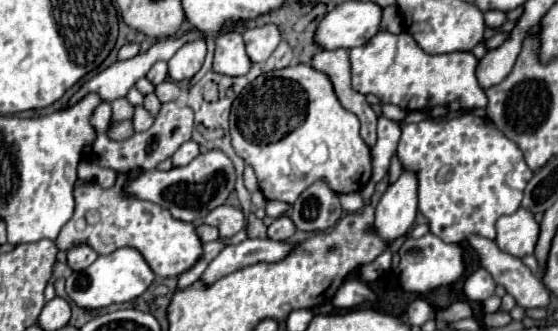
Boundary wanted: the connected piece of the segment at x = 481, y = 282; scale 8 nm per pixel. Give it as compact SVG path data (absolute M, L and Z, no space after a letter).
M483 267L473 271L463 285L463 293L467 295L469 301L485 301L487 297L493 295L493 291L495 291L495 281Z

